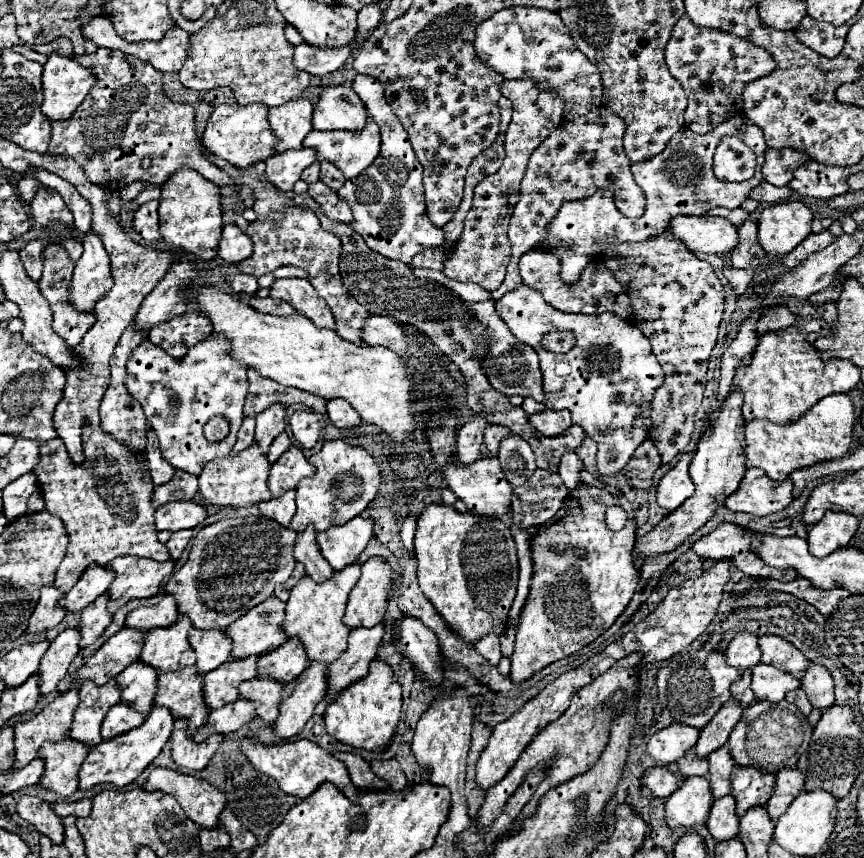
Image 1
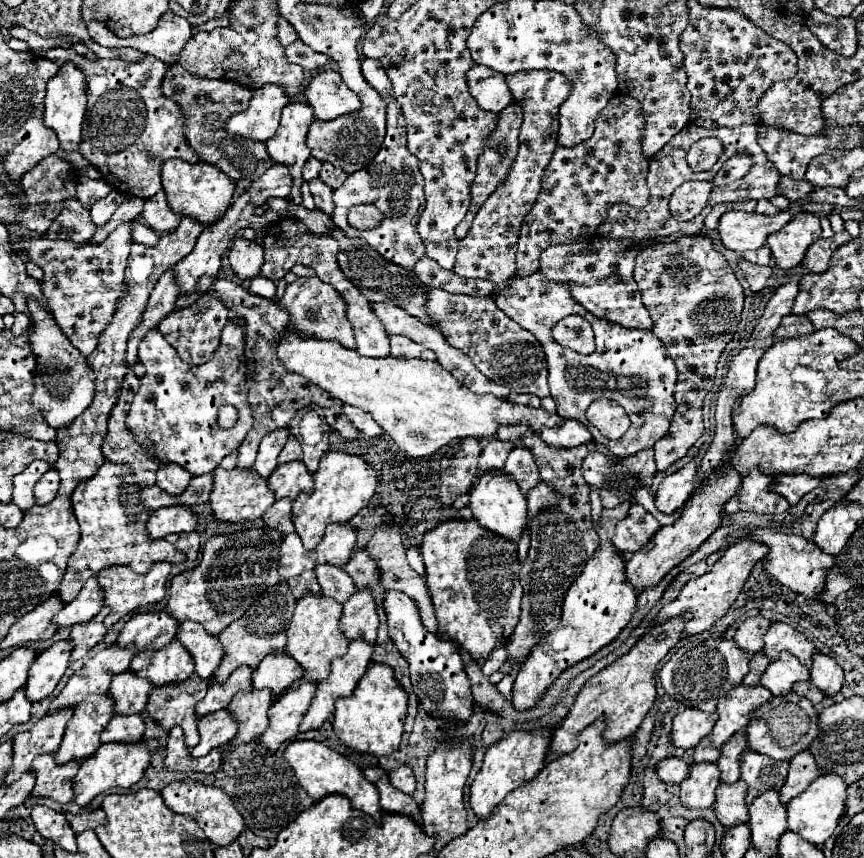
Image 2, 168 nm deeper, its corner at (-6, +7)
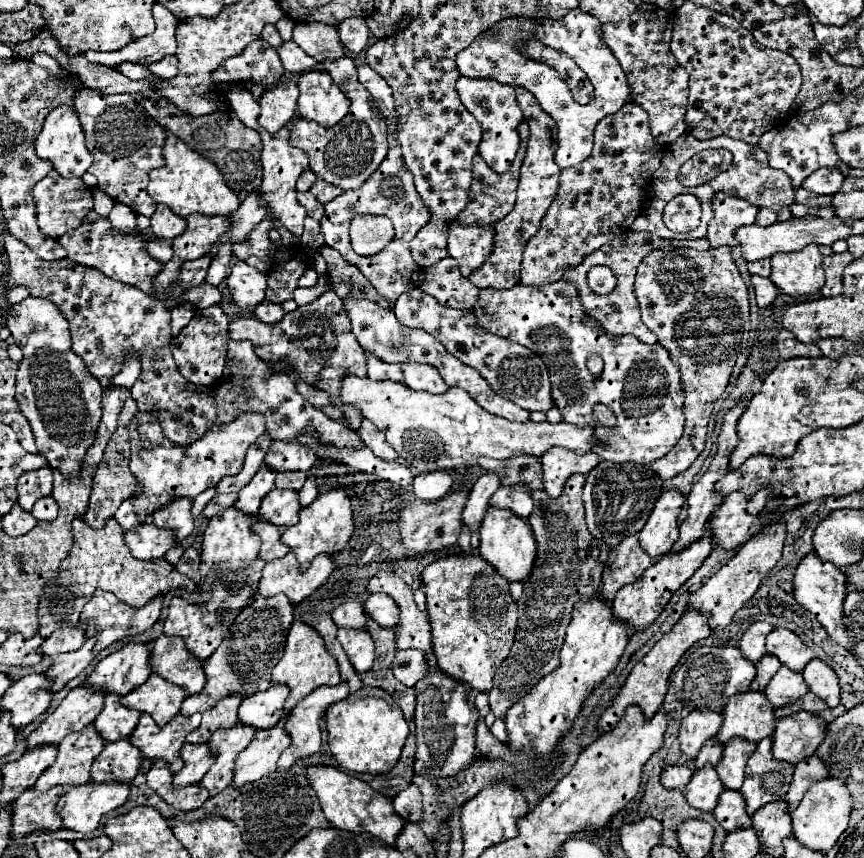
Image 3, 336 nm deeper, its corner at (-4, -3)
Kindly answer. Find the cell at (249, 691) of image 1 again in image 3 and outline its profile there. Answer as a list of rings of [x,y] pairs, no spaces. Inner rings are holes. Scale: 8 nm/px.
[[[236,725],[232,729],[218,729],[208,745],[214,755],[214,765],[208,769],[208,773],[198,783],[200,787],[208,789],[210,797],[224,791],[232,781],[234,761],[242,749],[246,749],[254,737],[254,729],[246,725]]]

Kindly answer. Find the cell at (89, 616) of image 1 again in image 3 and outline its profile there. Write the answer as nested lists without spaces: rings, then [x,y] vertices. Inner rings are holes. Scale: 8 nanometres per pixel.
[[[86,639],[86,643],[72,653],[60,653],[54,657],[54,663],[50,665],[50,669],[46,671],[46,677],[52,681],[50,691],[60,691],[70,679],[74,679],[76,675],[80,675],[90,661],[94,659],[92,647],[96,645],[96,639]]]

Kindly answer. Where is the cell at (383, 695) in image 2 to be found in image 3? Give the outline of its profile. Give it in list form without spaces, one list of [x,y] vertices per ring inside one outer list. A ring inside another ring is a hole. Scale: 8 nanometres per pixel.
[[[362,687],[348,699],[330,705],[324,719],[330,751],[344,769],[378,775],[388,773],[398,763],[408,737],[408,723],[396,701],[386,691]]]

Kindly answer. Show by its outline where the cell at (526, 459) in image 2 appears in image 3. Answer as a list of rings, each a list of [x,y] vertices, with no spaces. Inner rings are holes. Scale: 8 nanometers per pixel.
[[[524,485],[500,487],[490,499],[490,507],[508,509],[514,515],[518,515],[520,519],[526,519],[532,513],[534,501],[532,501],[532,495],[530,495],[528,487],[524,487]]]

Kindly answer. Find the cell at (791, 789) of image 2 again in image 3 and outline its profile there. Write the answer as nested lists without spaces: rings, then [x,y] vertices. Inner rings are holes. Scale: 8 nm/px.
[[[812,755],[800,763],[796,763],[796,769],[794,769],[794,779],[792,779],[792,785],[790,785],[790,791],[786,795],[786,801],[788,801],[788,811],[792,813],[798,803],[802,801],[804,793],[818,781],[826,779],[828,777],[828,769],[824,767],[824,763]]]

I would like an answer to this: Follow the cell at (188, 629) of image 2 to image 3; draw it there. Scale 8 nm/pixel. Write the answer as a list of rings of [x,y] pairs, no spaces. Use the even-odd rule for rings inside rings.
[[[168,635],[158,637],[150,649],[150,667],[156,675],[168,679],[170,683],[176,683],[190,695],[204,689],[206,679],[202,661],[194,659],[188,653],[184,639]]]

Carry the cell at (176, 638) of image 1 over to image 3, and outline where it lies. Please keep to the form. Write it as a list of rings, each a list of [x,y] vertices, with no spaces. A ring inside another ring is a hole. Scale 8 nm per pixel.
[[[152,673],[144,685],[120,697],[120,703],[124,703],[124,707],[136,709],[138,713],[152,715],[156,725],[164,727],[168,721],[174,719],[174,715],[178,715],[184,699],[186,691]]]

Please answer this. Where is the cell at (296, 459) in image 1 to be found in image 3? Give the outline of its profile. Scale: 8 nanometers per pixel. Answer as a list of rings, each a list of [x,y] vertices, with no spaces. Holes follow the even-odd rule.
[[[272,489],[260,505],[260,517],[276,527],[288,527],[298,523],[298,493],[288,489]]]

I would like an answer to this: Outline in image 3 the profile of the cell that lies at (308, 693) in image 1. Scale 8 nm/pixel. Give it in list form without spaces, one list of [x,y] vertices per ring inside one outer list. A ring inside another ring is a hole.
[[[282,717],[272,729],[256,731],[252,743],[238,755],[230,783],[234,789],[240,789],[246,783],[258,781],[276,771],[276,761],[290,743],[290,737],[284,733],[284,721],[286,717]]]

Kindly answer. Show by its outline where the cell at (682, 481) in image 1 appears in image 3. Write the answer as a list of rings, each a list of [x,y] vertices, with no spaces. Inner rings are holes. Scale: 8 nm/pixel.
[[[670,489],[660,495],[656,501],[650,519],[646,521],[644,529],[638,533],[638,541],[642,549],[656,561],[658,557],[666,555],[672,545],[676,543],[678,535],[678,515],[682,503],[686,501],[684,495]]]

